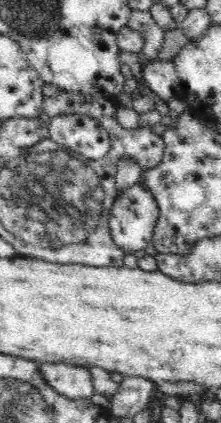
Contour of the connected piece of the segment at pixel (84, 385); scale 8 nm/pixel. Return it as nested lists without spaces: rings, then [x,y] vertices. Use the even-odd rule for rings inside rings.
[[[38,361],[36,363],[40,377],[58,394],[69,399],[80,399],[91,398],[96,392],[90,370],[85,366],[66,362]]]

